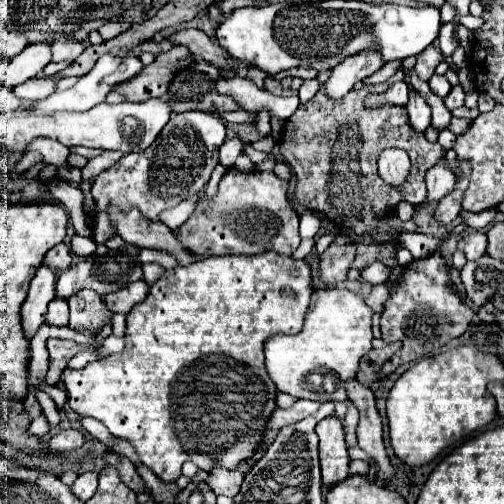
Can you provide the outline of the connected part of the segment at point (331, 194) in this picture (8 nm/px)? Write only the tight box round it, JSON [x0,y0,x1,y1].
[280,70,444,242]

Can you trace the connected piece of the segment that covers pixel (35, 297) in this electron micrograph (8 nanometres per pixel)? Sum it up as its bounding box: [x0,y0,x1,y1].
[22,264,56,342]

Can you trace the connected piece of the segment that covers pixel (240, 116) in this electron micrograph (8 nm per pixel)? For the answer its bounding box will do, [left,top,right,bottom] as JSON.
[220,110,256,124]

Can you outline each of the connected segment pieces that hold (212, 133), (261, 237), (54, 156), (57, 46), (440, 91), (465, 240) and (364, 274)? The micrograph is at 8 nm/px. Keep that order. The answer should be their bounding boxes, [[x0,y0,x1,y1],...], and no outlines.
[[92,112,226,246],[176,168,300,256],[26,138,70,166],[52,40,86,62],[428,74,452,98],[458,232,488,260],[361,262,390,285]]

